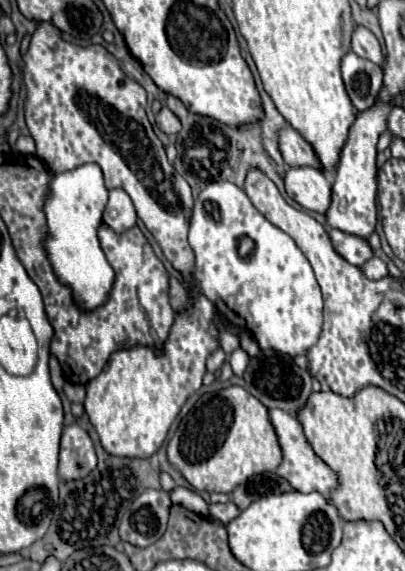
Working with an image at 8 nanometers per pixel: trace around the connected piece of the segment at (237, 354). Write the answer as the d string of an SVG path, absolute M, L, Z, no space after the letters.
M236 349L230 357L228 357L228 363L230 363L230 367L232 367L232 371L234 371L234 375L236 377L242 377L244 375L244 371L246 371L246 367L248 367L248 355L246 355L246 351L242 351L242 349Z

